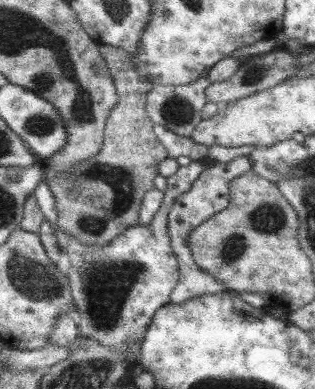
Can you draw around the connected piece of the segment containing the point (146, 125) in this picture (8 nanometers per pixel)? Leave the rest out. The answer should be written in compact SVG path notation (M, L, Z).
M100 44L99 51L103 59L107 62L110 74L115 84L118 103L110 112L110 118L104 128L104 141L99 154L93 158L80 161L74 167L67 169L67 172L49 175L47 183L55 198L56 210L58 213L58 228L70 233L76 240L83 245L97 245L105 247L111 245L114 237L117 237L125 229L137 225L139 221L139 208L142 199L147 191L155 188L155 177L158 177L158 165L168 153L165 147L157 140L154 132L155 123L151 122L146 114L146 97L153 88L154 84L147 79L142 79L132 65L131 54L120 47L107 44Z

